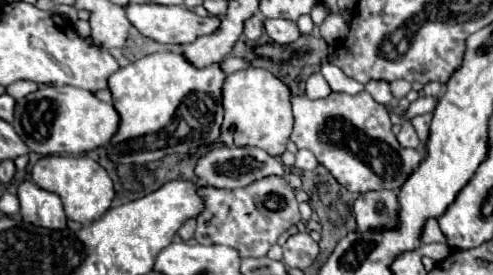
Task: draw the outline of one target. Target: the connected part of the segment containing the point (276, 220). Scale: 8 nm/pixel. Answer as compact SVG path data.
M265 176L249 186L225 190L215 186L197 186L203 210L197 216L195 240L199 244L225 244L239 250L243 258L265 256L277 238L299 222L299 208L293 188L283 176Z

